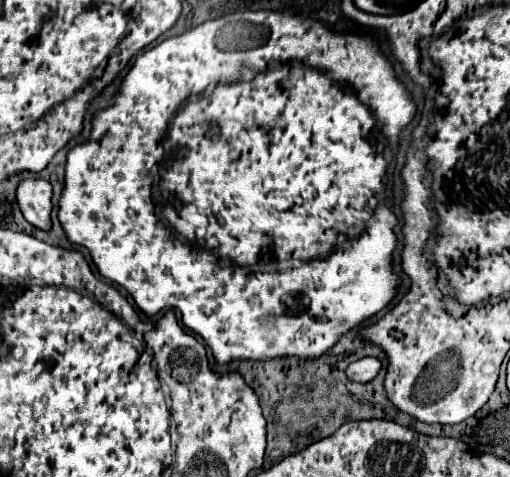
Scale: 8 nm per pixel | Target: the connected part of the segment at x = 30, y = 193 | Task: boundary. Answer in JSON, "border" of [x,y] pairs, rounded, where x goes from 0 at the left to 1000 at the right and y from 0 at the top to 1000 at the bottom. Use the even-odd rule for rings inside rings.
{"border":[[[69,371],[45,375],[33,392],[33,426],[41,434],[45,455],[61,472],[96,484],[96,476],[100,476],[100,463],[96,463],[96,451],[100,451],[100,384],[96,379],[69,375]]]}

